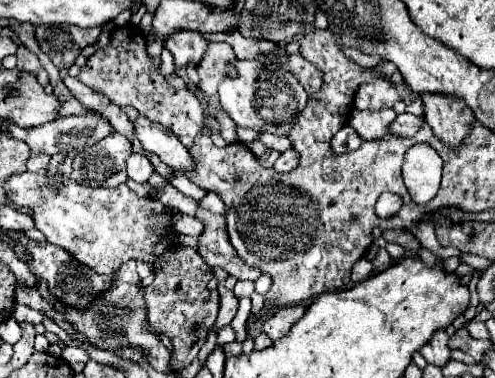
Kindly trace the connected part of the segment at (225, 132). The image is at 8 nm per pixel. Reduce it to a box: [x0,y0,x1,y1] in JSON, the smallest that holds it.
[216,109,236,143]

